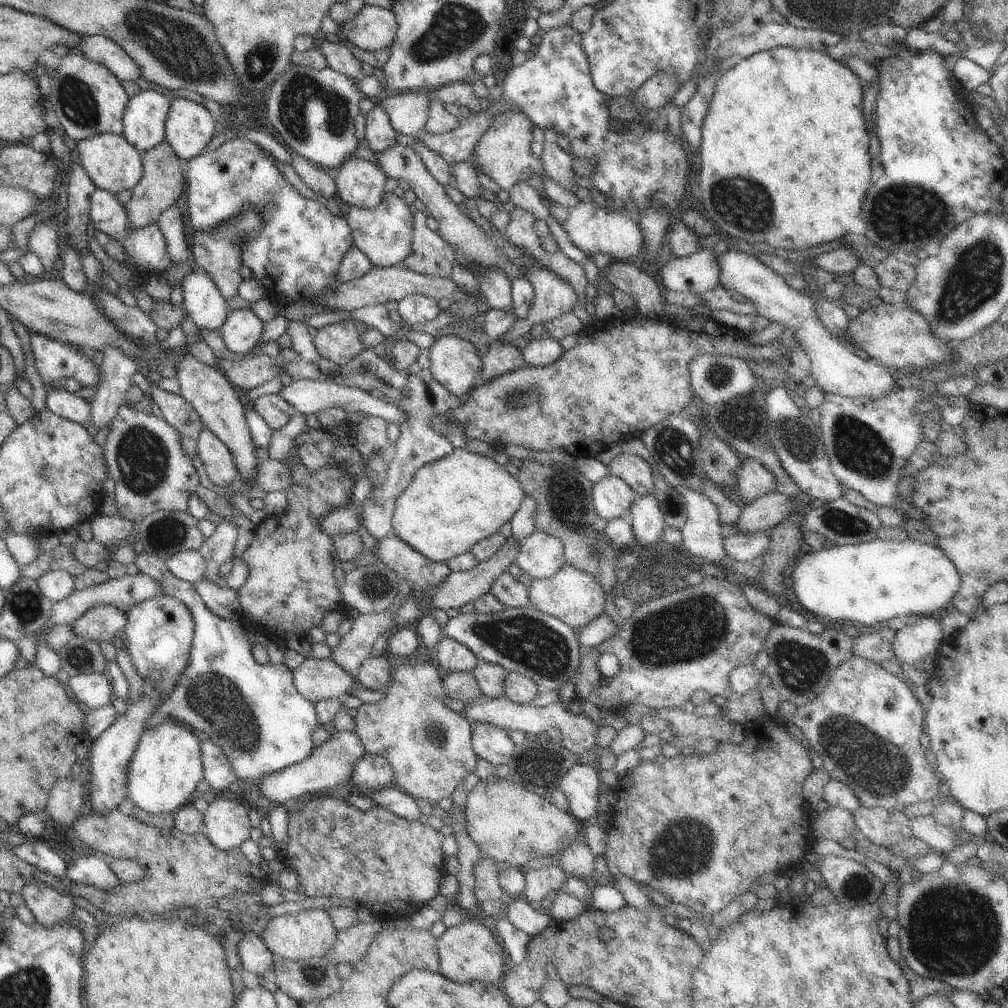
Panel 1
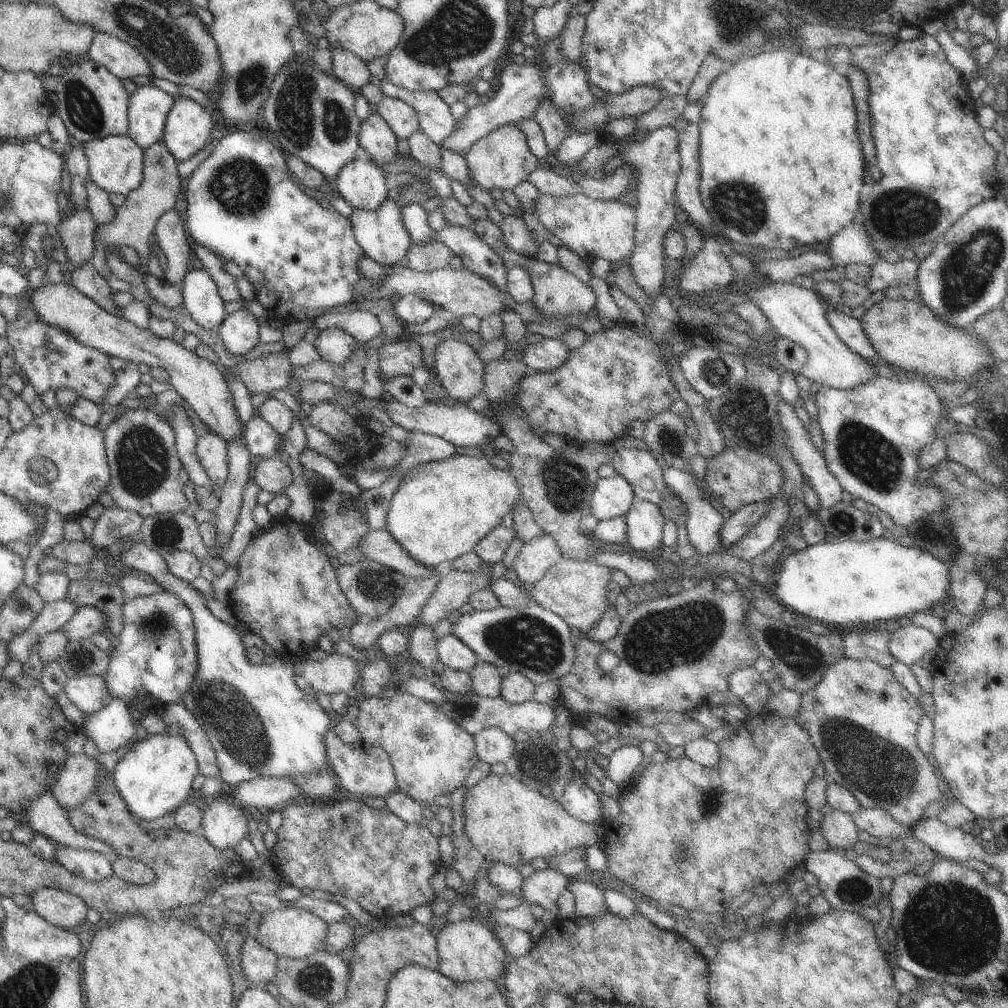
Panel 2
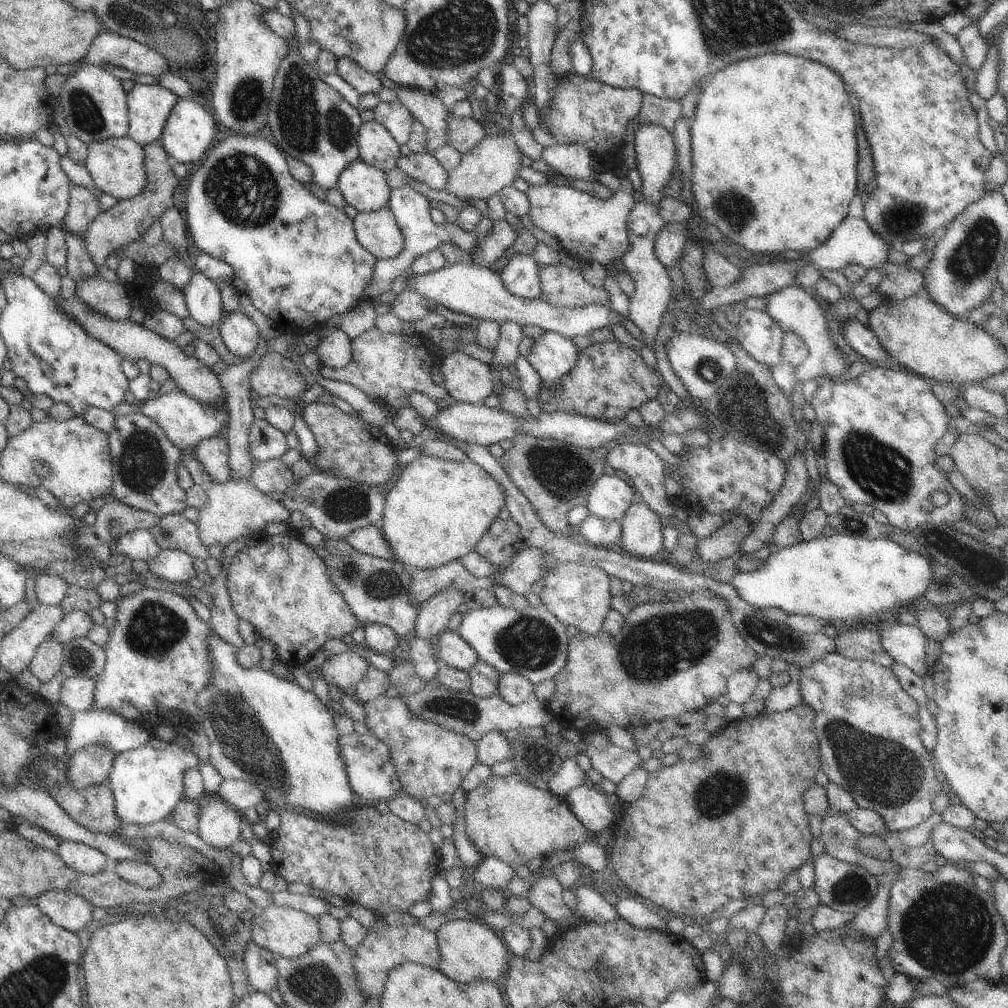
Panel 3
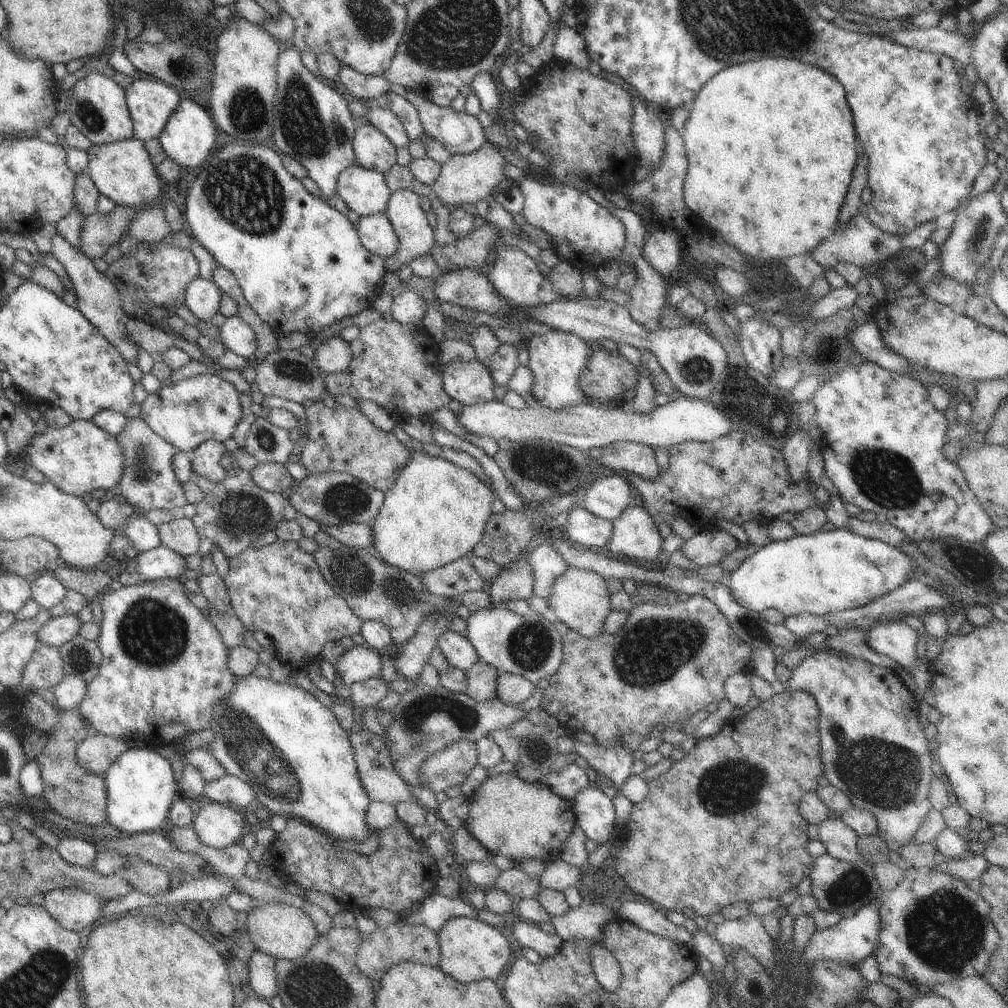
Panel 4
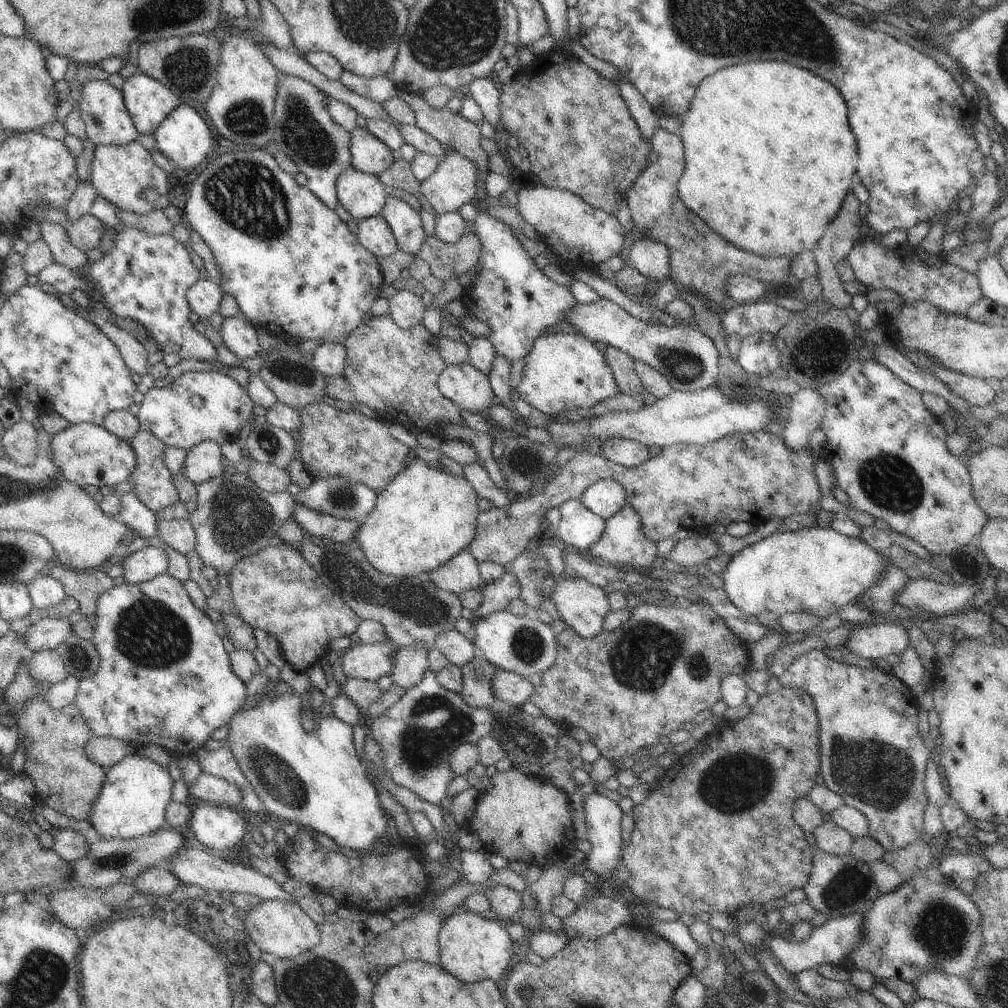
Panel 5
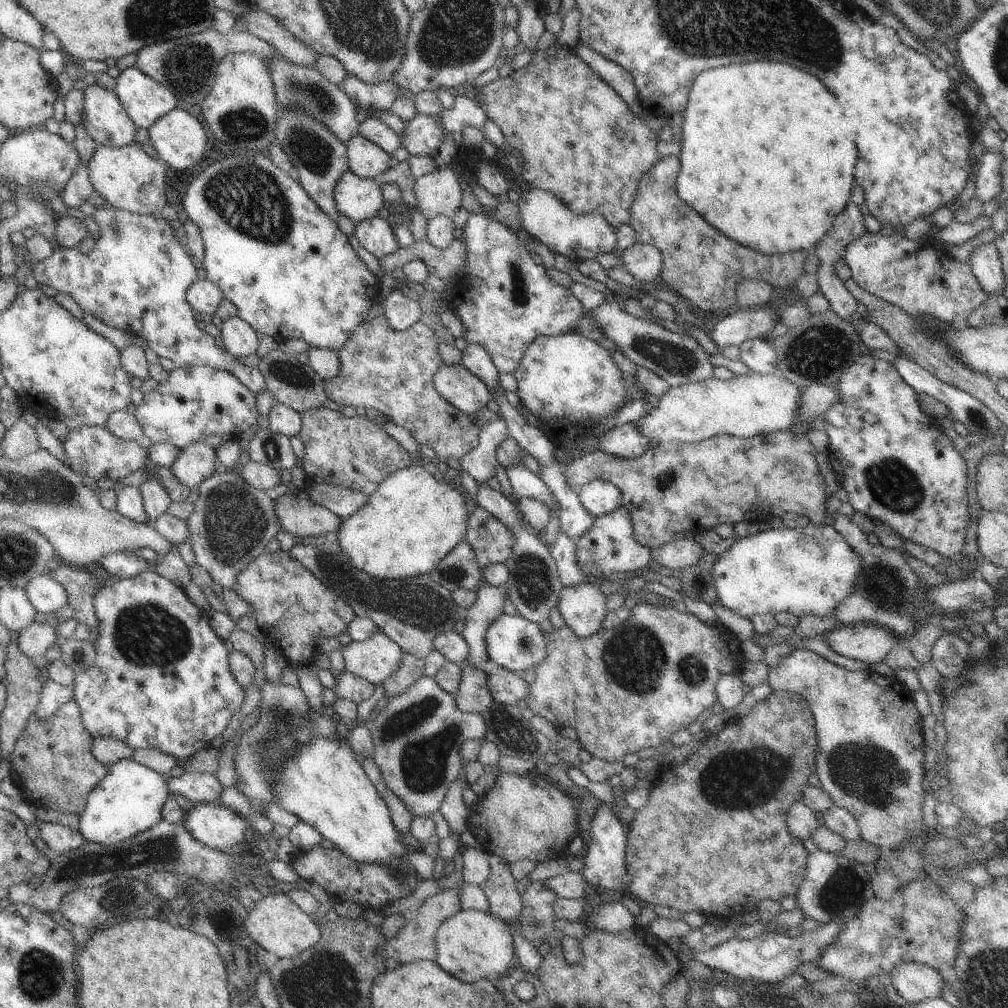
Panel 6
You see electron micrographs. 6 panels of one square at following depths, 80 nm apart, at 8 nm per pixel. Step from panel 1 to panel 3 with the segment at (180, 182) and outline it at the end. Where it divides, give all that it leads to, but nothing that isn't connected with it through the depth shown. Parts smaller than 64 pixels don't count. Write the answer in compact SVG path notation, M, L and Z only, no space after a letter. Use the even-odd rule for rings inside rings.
M161 138L152 144L143 146L145 157L144 166L146 171L145 187L135 196L129 199L119 200L116 205L101 213L94 219L85 234L85 245L97 266L105 266L109 254L120 252L123 246L143 240L142 236L156 220L173 205L174 190L180 181L172 171L173 161L163 147Z

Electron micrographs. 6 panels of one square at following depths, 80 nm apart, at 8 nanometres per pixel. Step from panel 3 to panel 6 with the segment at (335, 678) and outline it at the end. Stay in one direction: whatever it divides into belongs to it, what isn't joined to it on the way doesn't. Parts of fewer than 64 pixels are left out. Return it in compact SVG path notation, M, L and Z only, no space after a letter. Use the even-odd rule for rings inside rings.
M379 631L368 640L353 641L342 647L342 654L346 671L376 685L385 681L398 668L403 650Z

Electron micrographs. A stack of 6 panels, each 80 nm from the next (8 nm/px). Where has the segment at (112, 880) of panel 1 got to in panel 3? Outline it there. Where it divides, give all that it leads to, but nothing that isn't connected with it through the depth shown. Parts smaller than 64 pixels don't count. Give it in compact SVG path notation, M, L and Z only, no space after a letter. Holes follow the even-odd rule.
M60 841L56 854L75 871L97 875L106 868L106 855L97 848L74 841Z

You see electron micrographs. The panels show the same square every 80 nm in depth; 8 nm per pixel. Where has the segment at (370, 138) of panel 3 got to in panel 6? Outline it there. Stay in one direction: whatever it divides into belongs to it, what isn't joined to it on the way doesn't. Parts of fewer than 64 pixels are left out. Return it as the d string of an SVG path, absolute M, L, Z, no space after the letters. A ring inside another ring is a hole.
M359 132L347 142L349 169L358 176L375 179L389 169L390 155Z

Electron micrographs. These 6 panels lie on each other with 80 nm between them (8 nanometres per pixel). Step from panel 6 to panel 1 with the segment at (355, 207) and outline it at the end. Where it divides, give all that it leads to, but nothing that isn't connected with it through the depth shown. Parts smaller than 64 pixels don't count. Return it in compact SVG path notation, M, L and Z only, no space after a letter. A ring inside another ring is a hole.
M350 156L334 174L334 179L337 194L344 202L373 209L384 196L388 176L380 165Z

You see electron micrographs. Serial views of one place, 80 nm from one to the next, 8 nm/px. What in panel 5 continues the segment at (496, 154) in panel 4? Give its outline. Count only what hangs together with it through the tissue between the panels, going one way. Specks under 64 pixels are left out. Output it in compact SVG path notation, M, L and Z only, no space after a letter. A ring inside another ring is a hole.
M454 151L440 161L434 174L421 182L421 192L443 215L478 199L478 164Z

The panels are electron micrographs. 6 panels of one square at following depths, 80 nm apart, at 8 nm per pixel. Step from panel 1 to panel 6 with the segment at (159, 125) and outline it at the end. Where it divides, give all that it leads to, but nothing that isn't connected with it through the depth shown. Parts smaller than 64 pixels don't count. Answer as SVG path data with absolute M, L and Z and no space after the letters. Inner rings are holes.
M136 66L122 71L114 90L138 129L149 129L159 118L174 110L178 102L171 91Z

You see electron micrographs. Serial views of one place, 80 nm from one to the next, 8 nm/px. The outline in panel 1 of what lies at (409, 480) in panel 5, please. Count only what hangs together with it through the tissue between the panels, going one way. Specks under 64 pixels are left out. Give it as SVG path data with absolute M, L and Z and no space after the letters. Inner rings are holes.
M455 447L450 454L423 466L400 493L395 500L393 529L406 544L426 555L426 558L446 563L453 556L470 551L482 539L498 533L518 512L526 495L520 480L512 477L494 459L466 451L465 447Z

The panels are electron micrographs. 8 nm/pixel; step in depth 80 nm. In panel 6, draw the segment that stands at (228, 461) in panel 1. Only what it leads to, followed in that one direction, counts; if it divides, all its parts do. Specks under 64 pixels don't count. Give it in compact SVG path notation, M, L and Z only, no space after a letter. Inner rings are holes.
M200 440L181 449L180 456L170 470L180 482L195 489L218 471L219 465L215 446Z

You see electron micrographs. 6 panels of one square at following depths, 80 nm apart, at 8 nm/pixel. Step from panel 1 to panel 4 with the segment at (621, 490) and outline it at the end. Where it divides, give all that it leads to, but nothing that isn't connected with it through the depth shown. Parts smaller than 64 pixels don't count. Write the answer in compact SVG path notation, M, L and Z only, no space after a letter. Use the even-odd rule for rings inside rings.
M618 474L596 479L580 501L584 510L609 521L615 521L630 504L628 482Z

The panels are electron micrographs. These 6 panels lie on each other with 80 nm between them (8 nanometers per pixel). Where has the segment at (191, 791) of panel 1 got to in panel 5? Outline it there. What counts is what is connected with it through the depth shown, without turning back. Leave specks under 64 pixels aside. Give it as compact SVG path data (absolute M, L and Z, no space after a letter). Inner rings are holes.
M136 752L122 757L122 760L116 761L107 769L103 789L93 806L93 813L90 818L90 822L102 839L130 840L150 835L165 826L165 810L171 801L170 795L174 782L167 767L164 768L158 762Z

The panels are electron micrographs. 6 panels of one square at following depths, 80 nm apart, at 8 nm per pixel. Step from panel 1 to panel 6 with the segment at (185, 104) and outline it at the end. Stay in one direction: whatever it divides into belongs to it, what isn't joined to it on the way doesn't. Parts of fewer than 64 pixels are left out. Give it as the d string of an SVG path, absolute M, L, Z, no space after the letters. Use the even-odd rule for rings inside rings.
M176 107L166 116L159 118L149 129L149 137L151 144L156 149L159 159L168 166L182 172L188 168L194 168L204 156L206 152L206 144L208 144L208 136L204 126L182 108Z

